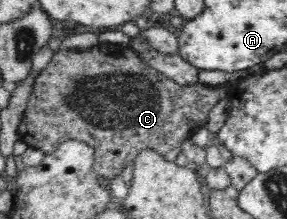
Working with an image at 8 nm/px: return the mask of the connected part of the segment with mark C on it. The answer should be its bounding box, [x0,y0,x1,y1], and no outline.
[18,42,233,186]

